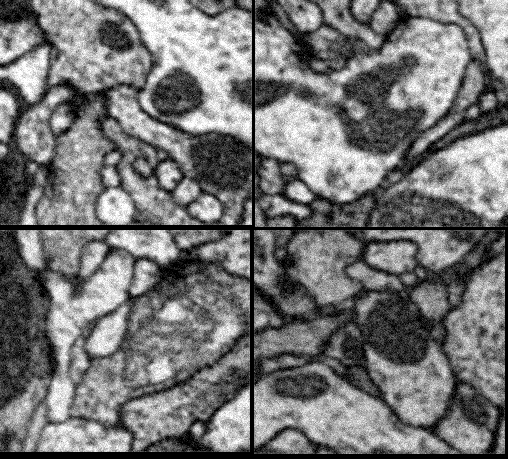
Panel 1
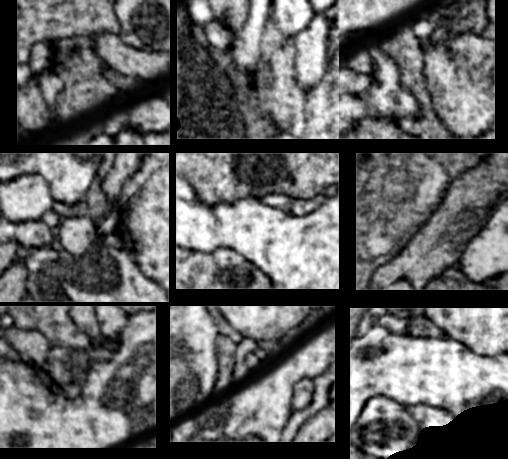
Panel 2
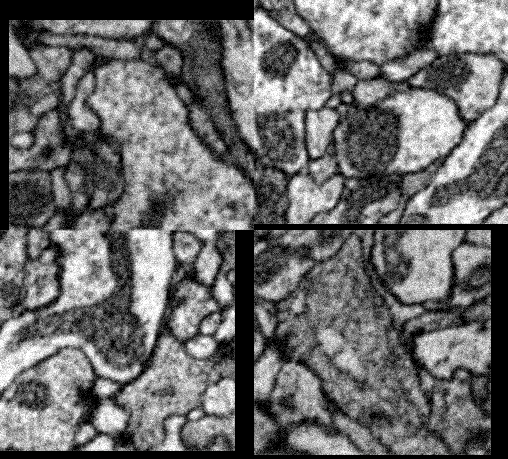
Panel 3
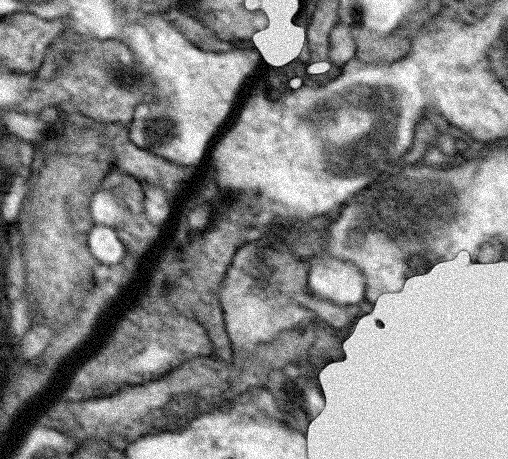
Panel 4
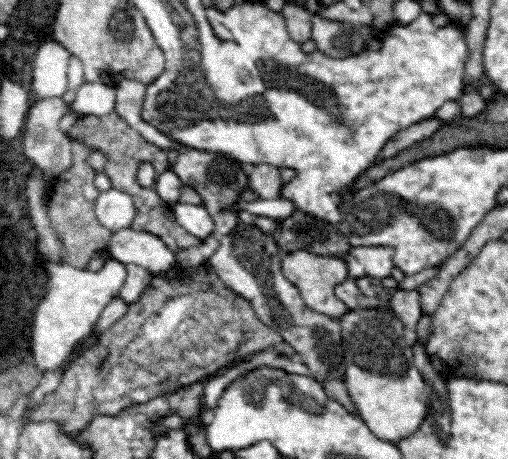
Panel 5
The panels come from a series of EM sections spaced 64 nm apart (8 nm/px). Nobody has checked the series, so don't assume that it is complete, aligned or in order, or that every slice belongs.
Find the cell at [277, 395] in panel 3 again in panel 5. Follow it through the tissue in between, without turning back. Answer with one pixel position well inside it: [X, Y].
[137, 280]

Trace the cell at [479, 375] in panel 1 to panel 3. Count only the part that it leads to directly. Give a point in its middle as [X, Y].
[369, 4]

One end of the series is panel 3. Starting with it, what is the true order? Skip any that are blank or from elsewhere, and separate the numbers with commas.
3, 5, 1, 2, 4

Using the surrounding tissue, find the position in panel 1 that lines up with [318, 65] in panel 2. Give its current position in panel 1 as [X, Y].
[118, 335]

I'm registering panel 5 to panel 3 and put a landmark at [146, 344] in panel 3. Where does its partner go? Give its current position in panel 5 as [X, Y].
[169, 134]

